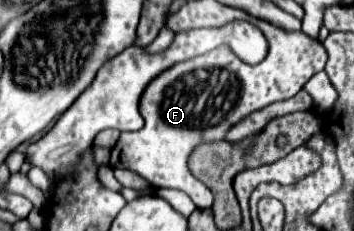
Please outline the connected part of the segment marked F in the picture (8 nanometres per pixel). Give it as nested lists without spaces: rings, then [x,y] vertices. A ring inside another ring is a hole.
[[[253,17],[253,23],[269,41],[269,55],[259,65],[247,65],[229,47],[219,47],[189,61],[165,69],[161,77],[149,83],[141,95],[141,117],[145,125],[139,131],[125,131],[111,149],[109,167],[123,167],[145,177],[153,187],[169,187],[185,191],[197,209],[209,209],[211,191],[191,175],[187,159],[203,141],[223,139],[225,133],[249,113],[269,103],[293,97],[327,61],[325,47],[307,37],[303,31],[287,31],[265,19]]]

